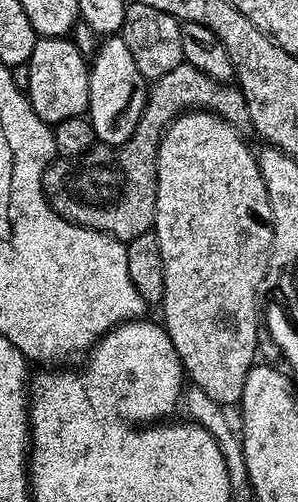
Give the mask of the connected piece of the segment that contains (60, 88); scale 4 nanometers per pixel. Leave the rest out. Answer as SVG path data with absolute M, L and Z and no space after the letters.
M47 36L38 39L35 50L31 50L30 86L27 91L35 114L52 126L63 122L63 118L82 115L89 106L89 64L87 57L79 54L72 39L64 36Z

